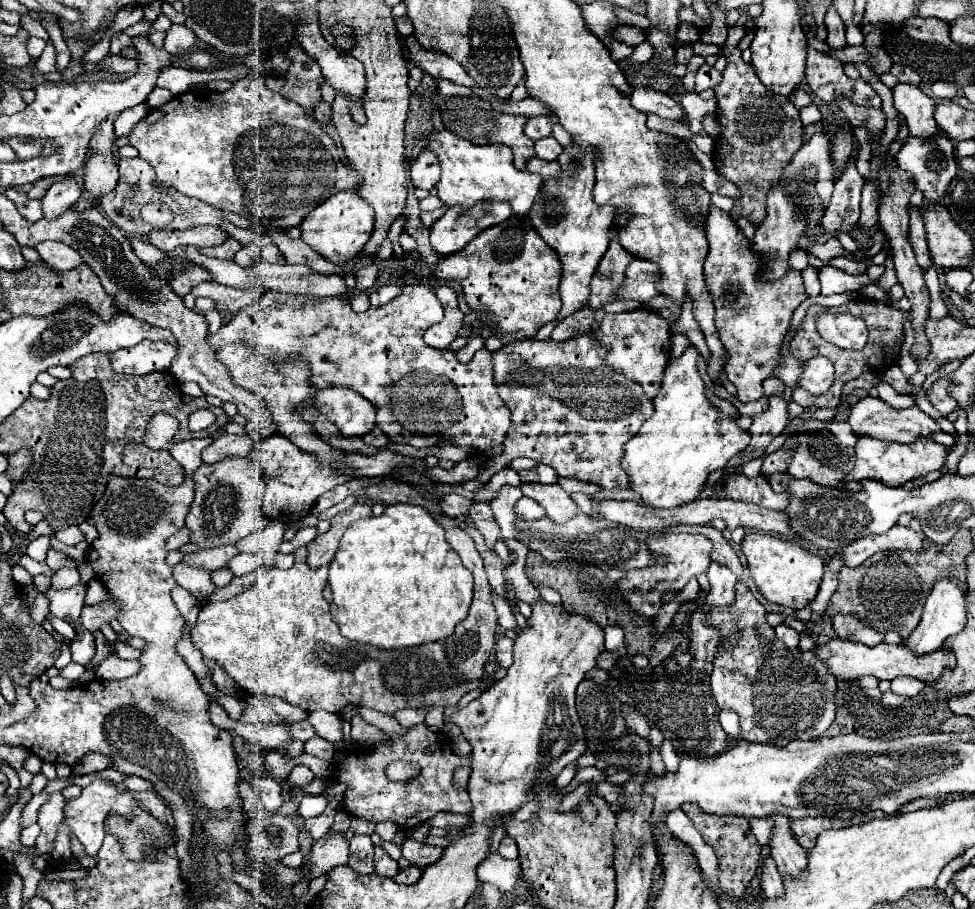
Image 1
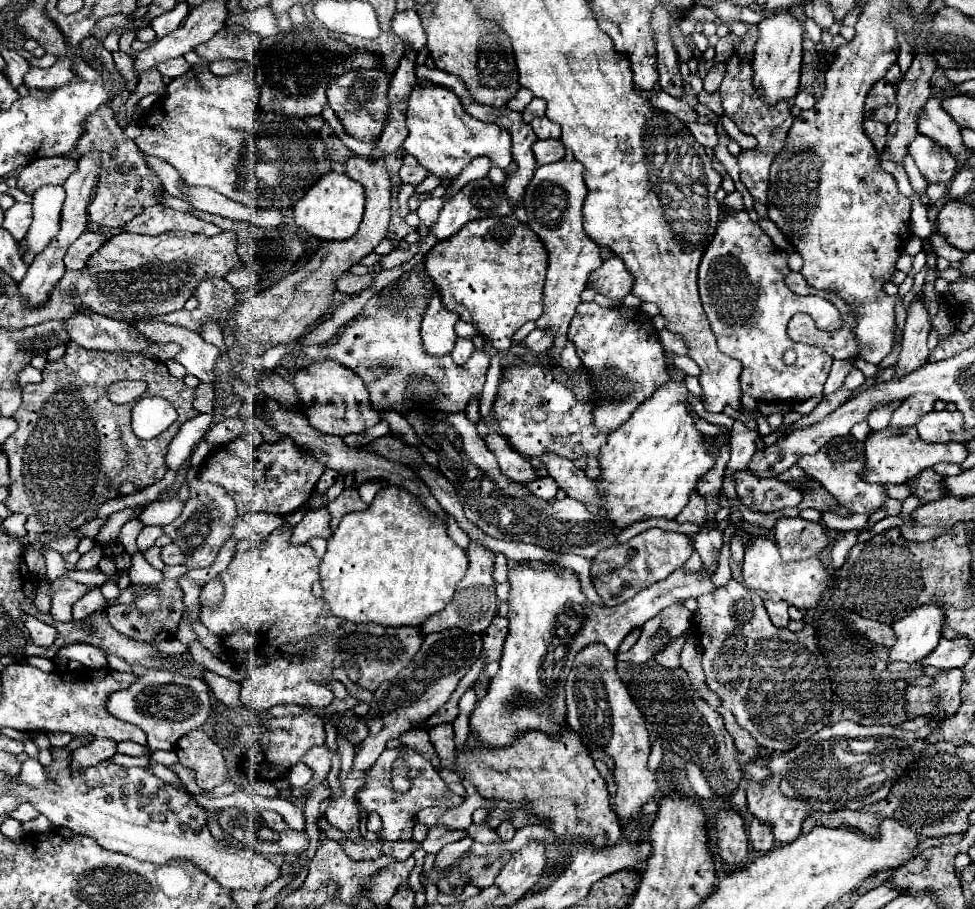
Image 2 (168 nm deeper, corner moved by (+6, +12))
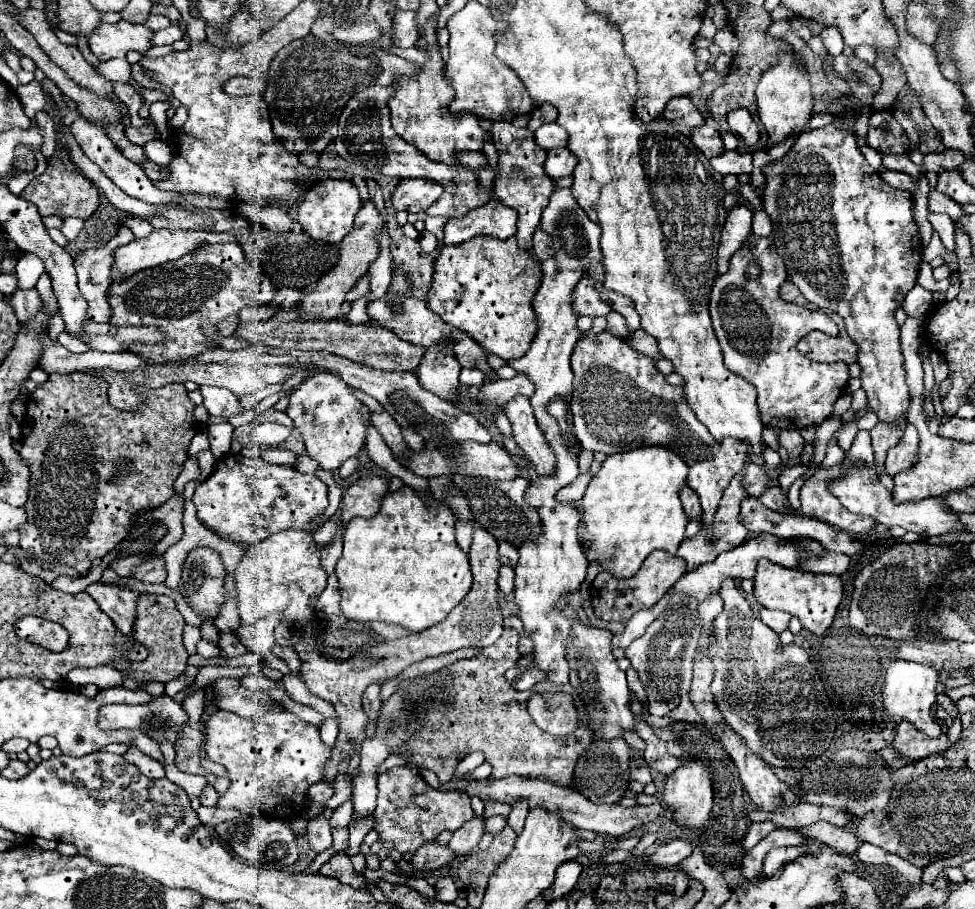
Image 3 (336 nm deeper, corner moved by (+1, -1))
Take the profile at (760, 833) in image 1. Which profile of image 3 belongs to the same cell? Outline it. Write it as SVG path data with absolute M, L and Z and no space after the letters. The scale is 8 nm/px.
M636 718L636 734L646 742L644 762L654 772L658 772L658 774L670 774L670 772L674 772L682 764L682 760L678 760L678 758L674 758L674 756L668 754L668 750L662 744L662 740L654 734L654 730L642 718Z

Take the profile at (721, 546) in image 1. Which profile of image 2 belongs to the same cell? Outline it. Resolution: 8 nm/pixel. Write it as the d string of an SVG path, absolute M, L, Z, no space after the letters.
M693 491L687 507L675 517L675 521L677 523L681 523L681 521L693 521L693 523L699 523L699 525L707 523L707 505L705 505L705 499L697 491Z

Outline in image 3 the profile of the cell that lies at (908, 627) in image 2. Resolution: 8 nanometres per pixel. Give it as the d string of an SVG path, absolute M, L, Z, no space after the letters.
M906 660L891 662L886 668L884 688L882 688L884 712L892 718L900 718L914 724L916 730L922 730L930 738L938 738L940 724L930 718L930 708L936 704L936 686L938 686L938 672L932 666Z

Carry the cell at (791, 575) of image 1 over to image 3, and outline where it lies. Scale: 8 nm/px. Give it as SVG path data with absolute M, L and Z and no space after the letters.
M764 558L758 562L758 570L754 578L754 598L758 600L758 604L770 610L784 610L796 616L802 622L802 628L816 636L824 636L824 632L830 628L838 604L842 600L842 594L844 594L844 586L838 576L810 574L796 568L784 568Z

